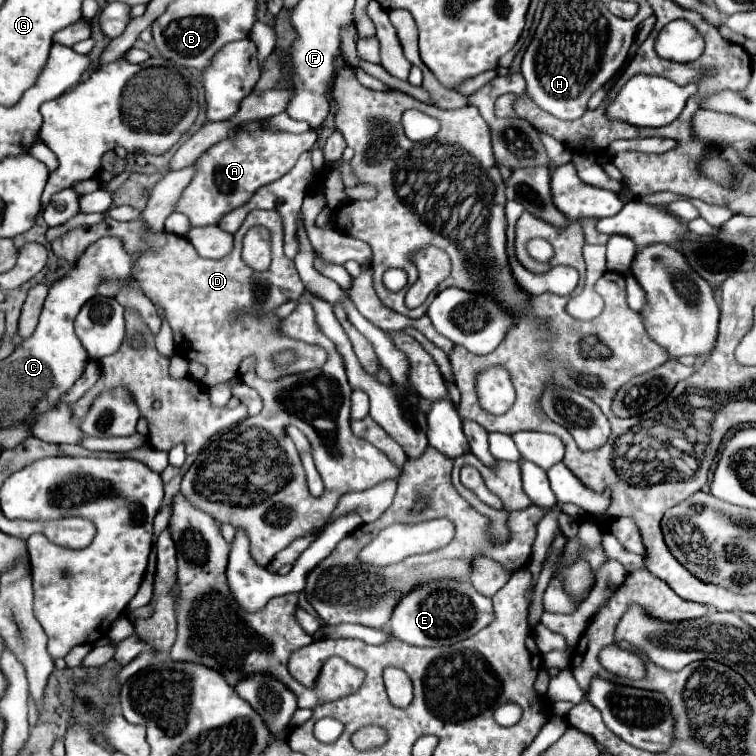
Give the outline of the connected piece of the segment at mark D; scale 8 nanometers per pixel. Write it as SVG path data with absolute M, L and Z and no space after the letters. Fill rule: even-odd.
M250 211L242 227L234 233L232 253L222 259L200 257L188 239L178 237L174 233L164 231L158 235L150 235L150 233L144 233L144 225L140 225L140 221L120 223L108 215L92 227L76 227L76 229L70 229L66 235L54 239L52 251L70 263L76 263L76 259L84 253L88 245L92 245L94 241L106 235L120 237L130 253L132 251L140 253L140 257L136 259L136 269L132 271L130 279L138 281L142 291L154 303L162 305L174 333L176 351L178 349L194 351L194 353L182 353L182 355L188 361L204 363L208 371L222 371L222 379L220 379L222 383L234 377L234 371L240 367L240 361L248 355L256 355L260 359L272 361L276 353L294 351L296 361L292 361L288 369L296 369L296 371L288 371L288 373L304 373L308 369L320 367L326 361L324 349L316 345L306 345L300 341L260 341L260 337L226 337L226 317L230 317L232 311L246 309L254 315L260 315L260 309L262 309L266 315L272 315L274 307L290 299L300 299L305 291L294 261L284 255L283 223L278 211ZM258 225L270 229L272 265L266 273L250 271L248 265L240 259L242 237L246 235L250 227L258 227Z

